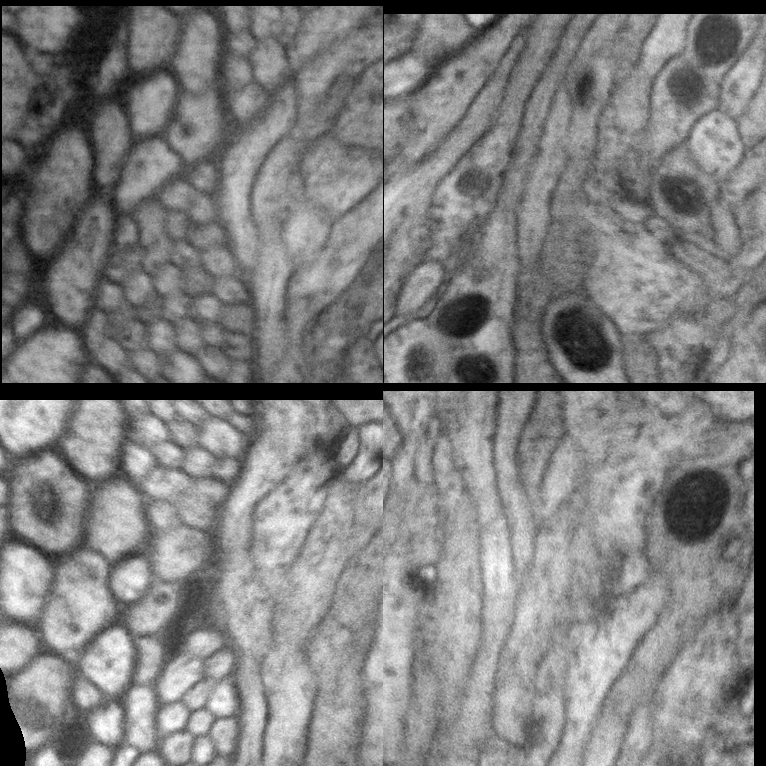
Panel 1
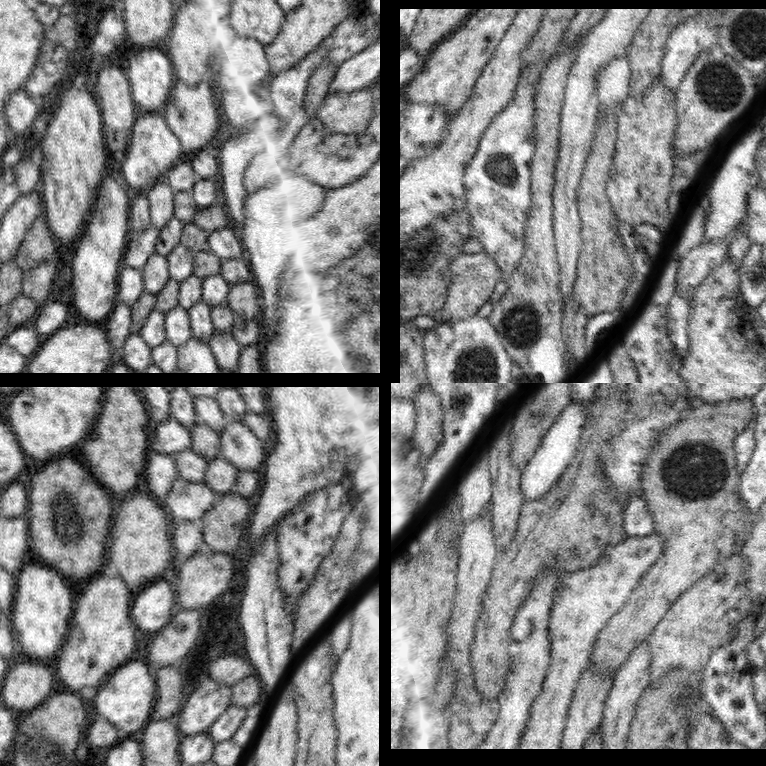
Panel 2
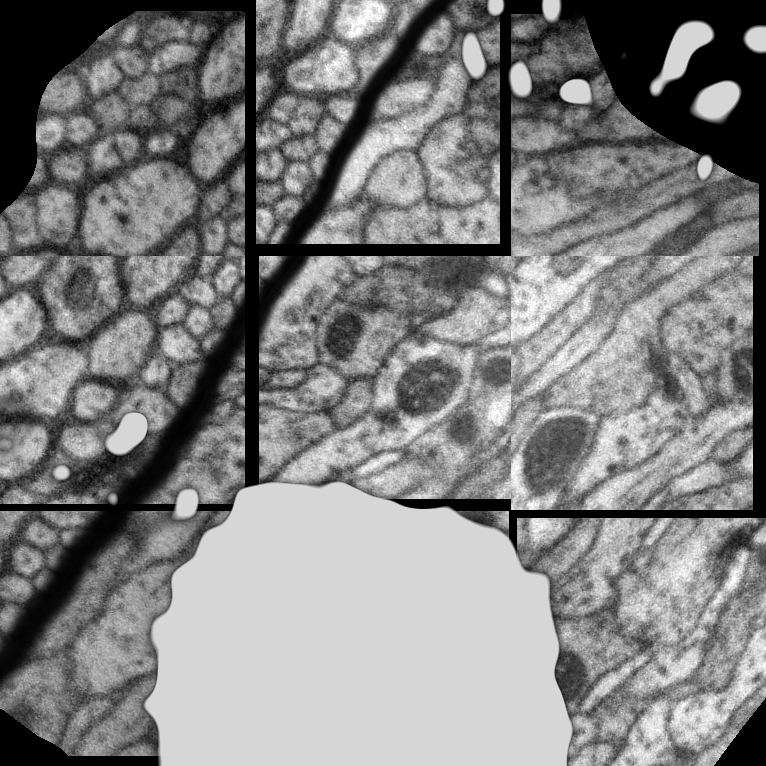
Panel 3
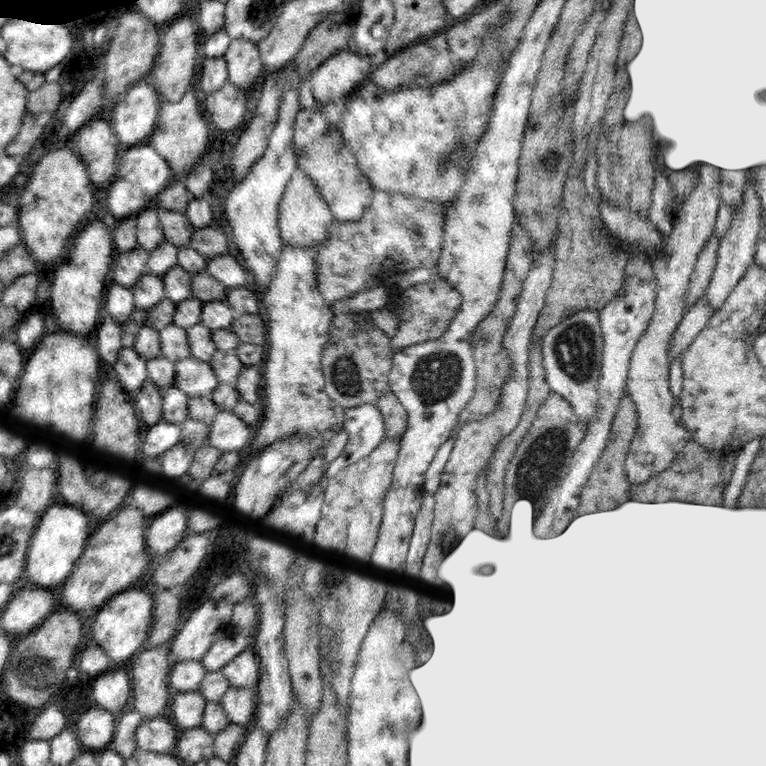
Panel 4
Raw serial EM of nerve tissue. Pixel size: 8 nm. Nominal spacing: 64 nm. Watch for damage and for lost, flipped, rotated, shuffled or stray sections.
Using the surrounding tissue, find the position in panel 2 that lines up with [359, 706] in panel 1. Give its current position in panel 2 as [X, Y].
[336, 707]

